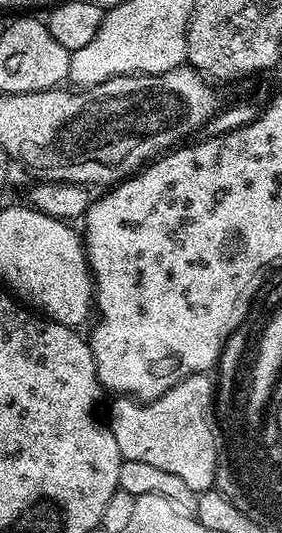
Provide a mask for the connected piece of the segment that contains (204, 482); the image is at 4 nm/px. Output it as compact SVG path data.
M193 374L175 384L163 396L141 401L128 396L112 399L107 425L119 444L124 460L139 460L164 468L179 476L187 488L198 492L214 489L219 454L219 434L213 431L215 424L215 382L205 374Z

